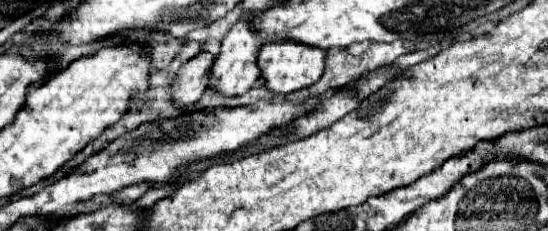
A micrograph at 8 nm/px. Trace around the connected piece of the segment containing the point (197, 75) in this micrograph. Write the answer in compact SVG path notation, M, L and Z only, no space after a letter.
M199 52L179 68L175 92L171 94L177 106L195 104L201 98L203 90L209 86L213 58L211 52Z

